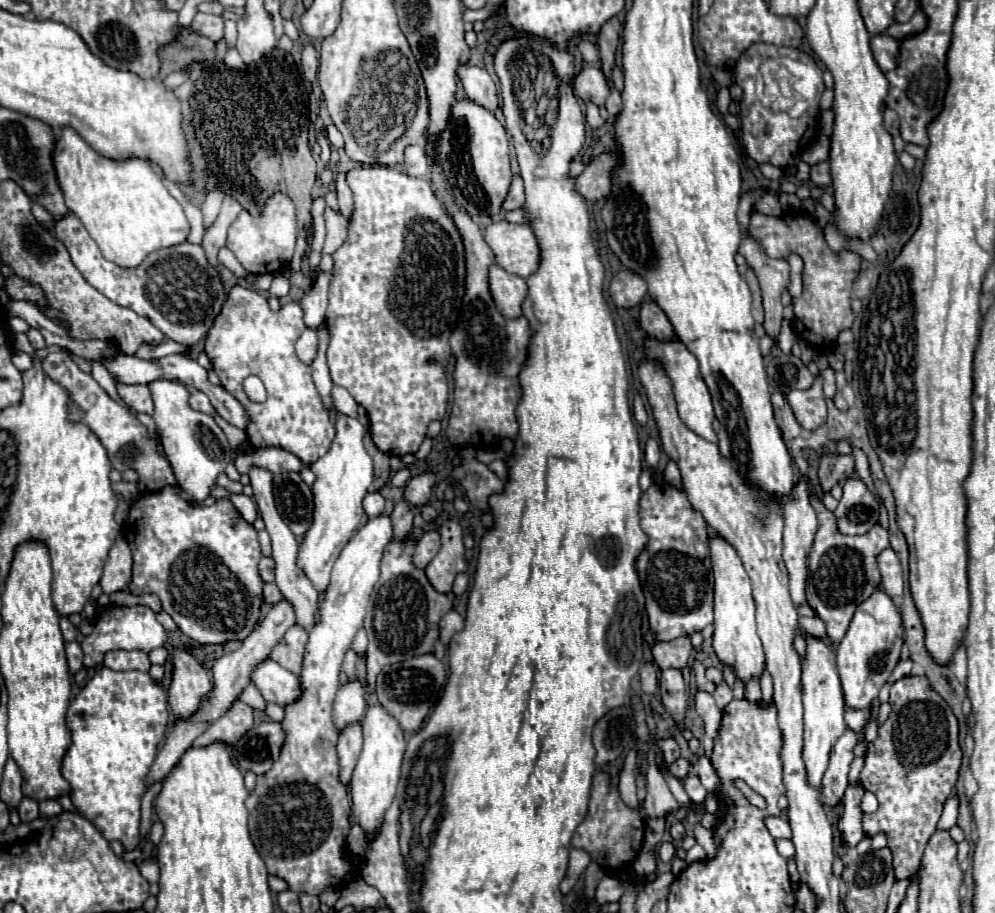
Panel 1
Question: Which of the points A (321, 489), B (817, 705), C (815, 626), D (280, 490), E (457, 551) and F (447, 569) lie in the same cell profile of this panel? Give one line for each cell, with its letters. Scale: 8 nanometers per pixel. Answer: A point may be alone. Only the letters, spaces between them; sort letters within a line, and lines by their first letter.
A
B
C
D
E F

